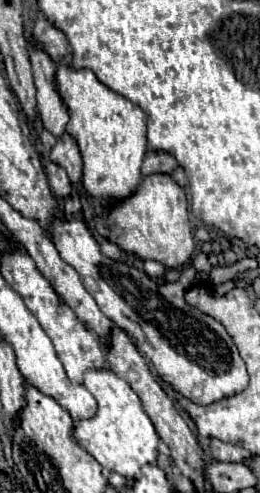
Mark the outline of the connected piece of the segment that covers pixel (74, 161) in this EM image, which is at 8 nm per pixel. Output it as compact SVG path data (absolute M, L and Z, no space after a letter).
M62 133L56 141L56 145L50 151L50 159L66 169L72 185L78 185L82 179L82 155L78 149L78 143L68 135Z

